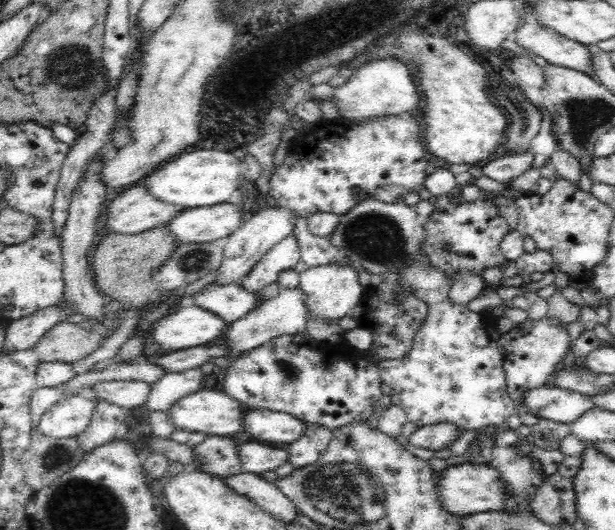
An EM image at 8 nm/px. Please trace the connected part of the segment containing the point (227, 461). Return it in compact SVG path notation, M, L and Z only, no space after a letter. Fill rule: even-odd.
M207 436L203 442L191 448L194 465L187 467L187 470L218 477L239 474L242 470L237 448L230 437Z

